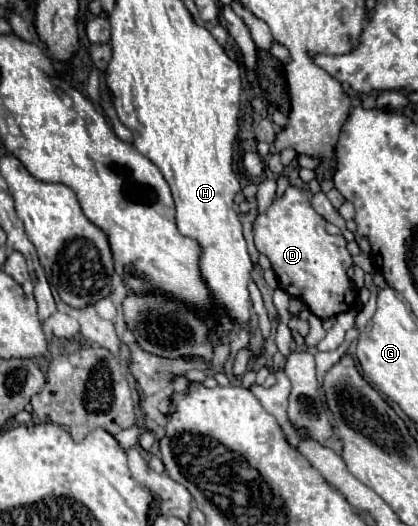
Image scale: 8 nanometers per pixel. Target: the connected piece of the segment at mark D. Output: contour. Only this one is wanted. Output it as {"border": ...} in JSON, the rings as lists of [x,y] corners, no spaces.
{"border":[[[290,186],[280,200],[274,200],[264,214],[254,222],[254,242],[258,252],[266,254],[280,280],[280,288],[302,300],[318,318],[332,318],[356,306],[356,290],[352,288],[346,270],[352,266],[352,256],[346,250],[344,236],[330,236],[324,230],[326,220],[310,206],[312,194]]]}

